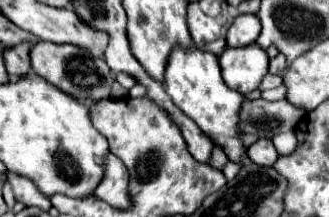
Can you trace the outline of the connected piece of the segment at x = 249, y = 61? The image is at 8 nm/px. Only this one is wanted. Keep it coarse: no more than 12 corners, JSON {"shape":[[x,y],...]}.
{"shape":[[257,44],[225,48],[225,84],[241,94],[257,90],[269,56]]}

